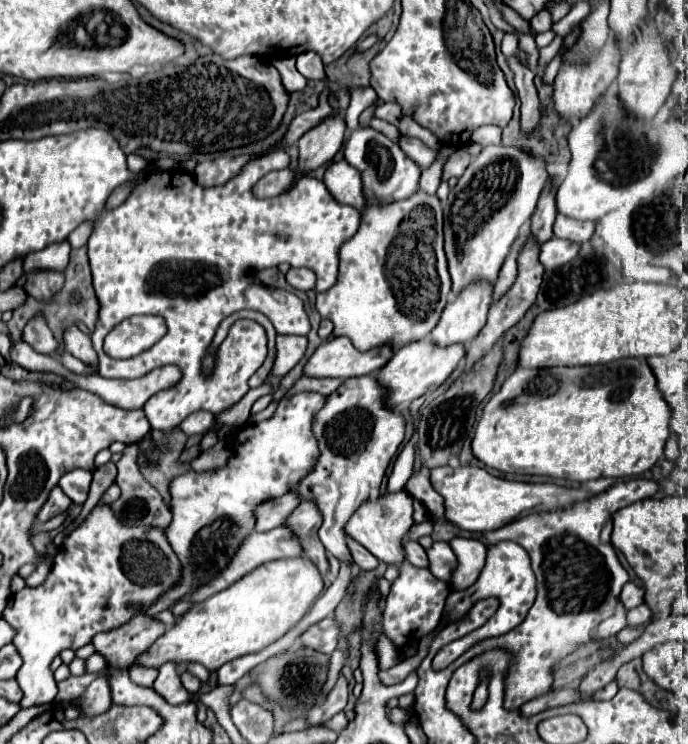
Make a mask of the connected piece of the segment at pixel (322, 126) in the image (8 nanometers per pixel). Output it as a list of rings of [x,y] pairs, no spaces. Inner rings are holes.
[[[336,112],[328,118],[324,118],[318,126],[308,130],[300,140],[300,168],[302,170],[314,170],[334,158],[334,154],[340,150],[346,134],[346,120],[344,114]]]

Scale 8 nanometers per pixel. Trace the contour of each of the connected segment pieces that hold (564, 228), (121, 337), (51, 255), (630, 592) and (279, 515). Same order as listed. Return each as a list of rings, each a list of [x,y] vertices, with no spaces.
[[[558,214],[556,224],[554,224],[554,236],[556,238],[584,244],[592,238],[592,234],[594,234],[594,222],[590,222],[590,220],[582,222],[582,220],[574,220],[574,218],[566,218],[566,216]]]
[[[132,316],[120,322],[104,340],[104,352],[112,358],[132,358],[154,346],[166,334],[162,316]]]
[[[60,242],[60,244],[50,244],[40,252],[28,254],[24,258],[24,272],[38,272],[38,270],[54,270],[54,272],[64,272],[70,260],[70,244]]]
[[[626,582],[626,586],[622,588],[622,594],[620,594],[620,600],[628,610],[636,608],[644,602],[644,588],[640,588],[634,582]]]
[[[284,494],[282,498],[274,498],[270,502],[264,502],[258,510],[258,522],[256,522],[256,530],[264,532],[264,530],[272,530],[276,526],[284,526],[286,518],[290,518],[290,514],[294,512],[294,508],[300,504],[302,500],[296,494]]]

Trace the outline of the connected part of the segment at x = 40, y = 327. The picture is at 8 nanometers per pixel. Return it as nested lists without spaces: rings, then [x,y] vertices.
[[[34,318],[28,322],[28,326],[22,332],[22,340],[28,342],[38,353],[50,354],[50,356],[60,354],[60,350],[58,350],[60,344],[52,336],[51,330],[48,330],[48,326],[42,318]]]

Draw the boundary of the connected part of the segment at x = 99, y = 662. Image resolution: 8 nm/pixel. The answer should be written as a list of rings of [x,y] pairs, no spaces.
[[[94,653],[90,658],[86,660],[86,672],[87,673],[99,673],[103,671],[105,667],[105,659],[98,653]]]

